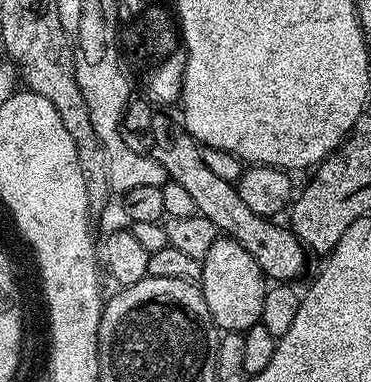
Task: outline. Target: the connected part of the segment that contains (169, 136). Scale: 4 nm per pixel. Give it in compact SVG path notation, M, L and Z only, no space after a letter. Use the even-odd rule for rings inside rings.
M165 112L158 114L150 121L150 137L154 142L148 148L149 156L154 158L160 167L164 167L169 180L180 183L180 187L188 190L192 203L198 208L197 216L212 219L219 234L228 235L229 240L240 243L244 251L253 255L259 269L271 282L294 283L306 269L308 250L300 243L293 229L285 224L277 225L277 220L269 217L258 217L256 211L248 211L244 199L240 199L235 182L219 179L204 163L202 149L197 141L190 136L185 125L165 117ZM271 277L271 278L270 278Z

